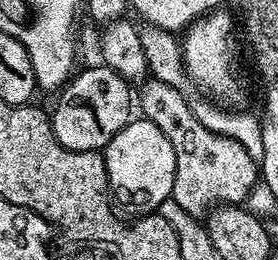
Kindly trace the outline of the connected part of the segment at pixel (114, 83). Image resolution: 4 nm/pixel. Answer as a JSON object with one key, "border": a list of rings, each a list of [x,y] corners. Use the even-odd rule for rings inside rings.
{"border":[[[110,67],[88,68],[84,73],[73,75],[70,86],[59,93],[60,105],[51,113],[52,129],[58,142],[66,150],[75,152],[100,152],[127,126],[134,116],[134,92],[129,81],[123,80]]]}

